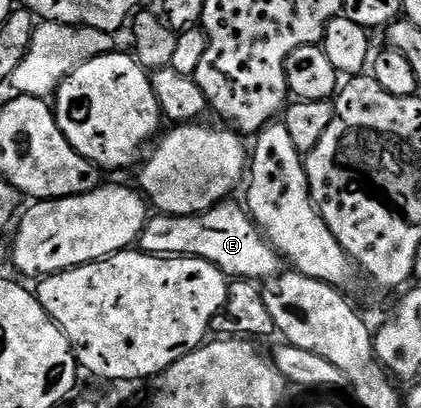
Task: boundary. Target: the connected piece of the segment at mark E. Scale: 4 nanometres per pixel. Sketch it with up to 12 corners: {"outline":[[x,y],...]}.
{"outline":[[247,210],[153,214],[148,255],[210,261],[232,279],[281,274]]}

